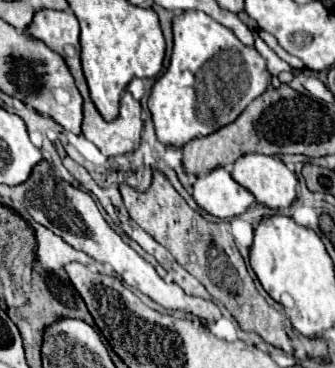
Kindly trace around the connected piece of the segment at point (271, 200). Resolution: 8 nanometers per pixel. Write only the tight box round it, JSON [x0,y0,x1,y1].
[232,154,296,210]

